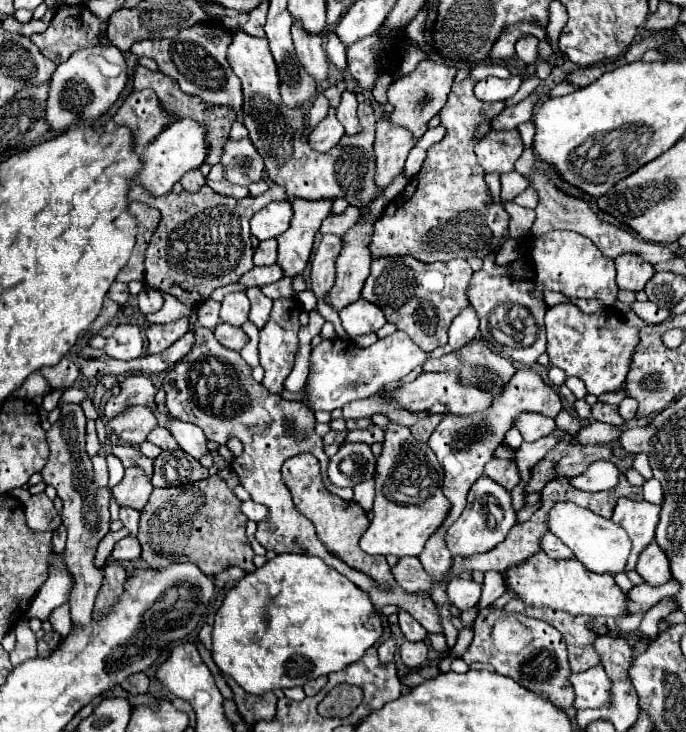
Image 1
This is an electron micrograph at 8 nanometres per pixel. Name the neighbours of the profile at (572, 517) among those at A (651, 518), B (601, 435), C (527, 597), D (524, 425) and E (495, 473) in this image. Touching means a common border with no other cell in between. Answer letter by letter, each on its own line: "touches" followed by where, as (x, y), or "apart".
A: touches (629, 539)
B: apart
C: touches (590, 569)
D: apart
E: apart

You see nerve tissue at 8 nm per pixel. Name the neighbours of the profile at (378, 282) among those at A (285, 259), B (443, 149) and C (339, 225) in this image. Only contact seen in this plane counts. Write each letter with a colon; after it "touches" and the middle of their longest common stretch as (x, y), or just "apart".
A: apart
B: touches (420, 259)
C: apart

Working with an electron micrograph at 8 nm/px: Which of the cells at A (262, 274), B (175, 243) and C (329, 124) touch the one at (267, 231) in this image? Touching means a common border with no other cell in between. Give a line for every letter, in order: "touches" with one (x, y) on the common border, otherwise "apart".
A: apart
B: touches (261, 209)
C: apart

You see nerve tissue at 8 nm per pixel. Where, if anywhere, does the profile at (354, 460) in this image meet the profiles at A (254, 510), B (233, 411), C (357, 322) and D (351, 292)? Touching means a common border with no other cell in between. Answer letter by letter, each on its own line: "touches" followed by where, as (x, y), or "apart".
A: apart
B: touches (326, 467)
C: apart
D: apart

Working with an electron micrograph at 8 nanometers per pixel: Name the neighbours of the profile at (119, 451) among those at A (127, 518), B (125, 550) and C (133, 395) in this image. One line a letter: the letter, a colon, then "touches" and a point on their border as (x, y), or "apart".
A: apart
B: apart
C: apart

